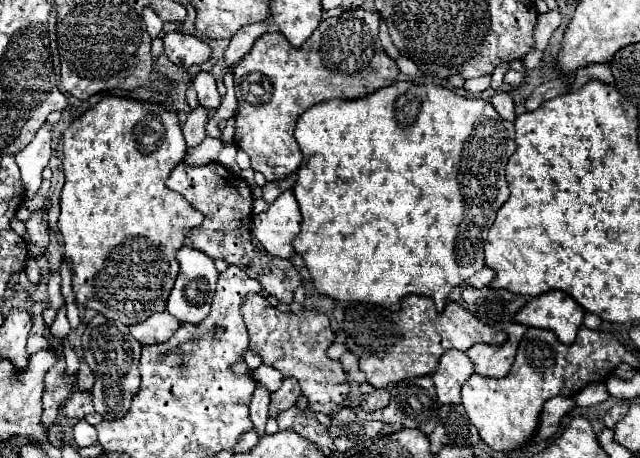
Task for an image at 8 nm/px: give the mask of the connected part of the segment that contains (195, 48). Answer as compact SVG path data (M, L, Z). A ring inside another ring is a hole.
M167 32L167 34L161 34L161 38L163 38L163 50L165 50L167 58L173 64L177 64L179 68L203 64L211 54L211 48L203 40L199 40L191 34Z

